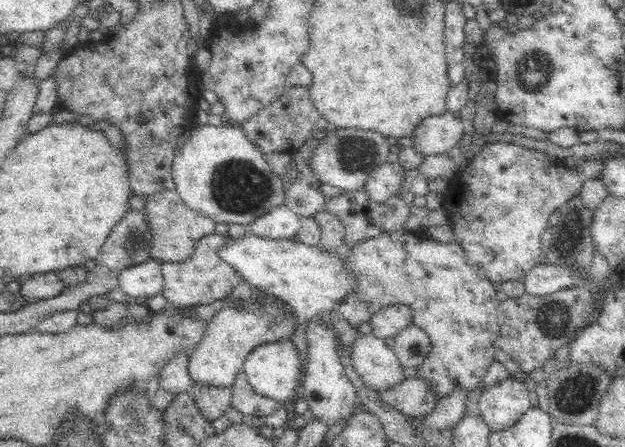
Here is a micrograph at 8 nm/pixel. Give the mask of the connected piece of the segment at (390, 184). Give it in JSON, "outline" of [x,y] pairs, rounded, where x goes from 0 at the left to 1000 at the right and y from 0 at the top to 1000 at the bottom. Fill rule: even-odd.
{"outline":[[[614,365],[592,387],[582,418],[594,450],[618,454],[621,445],[642,438],[650,378],[640,365]]]}

